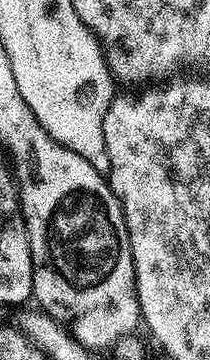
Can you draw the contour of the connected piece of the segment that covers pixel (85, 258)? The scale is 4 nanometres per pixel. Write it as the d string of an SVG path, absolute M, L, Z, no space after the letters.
M86 186L64 194L48 214L48 220L46 220L46 226L44 226L44 250L46 250L44 258L46 260L42 262L42 266L36 266L35 268L52 270L60 278L62 286L70 286L74 290L74 294L82 294L82 292L88 294L90 290L92 290L92 294L96 294L96 288L104 290L104 286L108 286L108 278L118 270L122 258L128 258L128 264L122 266L122 270L124 272L134 272L134 259L130 249L126 219L120 218L121 212L122 203L118 200L116 208L112 210L108 198L104 198L102 194L98 194L94 190L86 190Z

